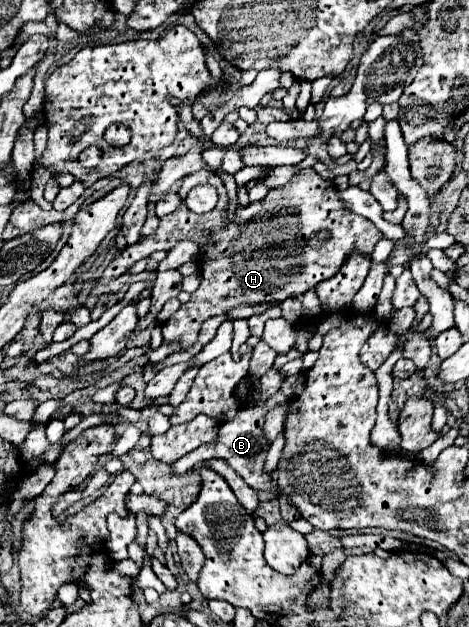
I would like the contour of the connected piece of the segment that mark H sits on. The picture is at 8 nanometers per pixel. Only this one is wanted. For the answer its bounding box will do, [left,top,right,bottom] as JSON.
[100,168,382,350]

